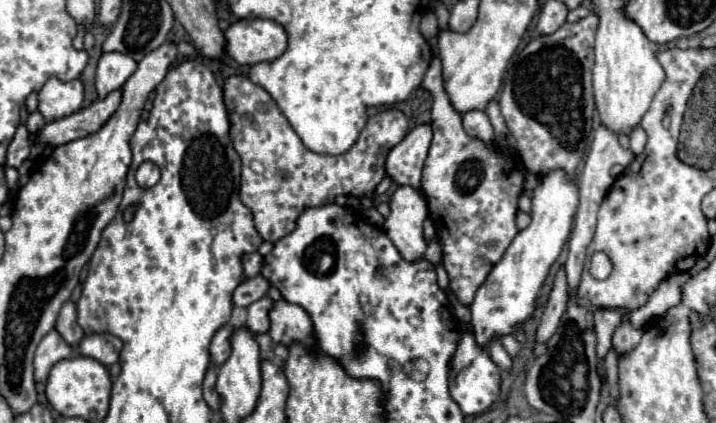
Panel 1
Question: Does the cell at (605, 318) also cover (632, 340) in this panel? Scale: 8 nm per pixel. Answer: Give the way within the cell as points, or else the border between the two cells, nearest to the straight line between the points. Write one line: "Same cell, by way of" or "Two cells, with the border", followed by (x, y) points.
Two cells, with the border (612, 346), (612, 337), (615, 328), (617, 328), (617, 326), (621, 323), (622, 311)

